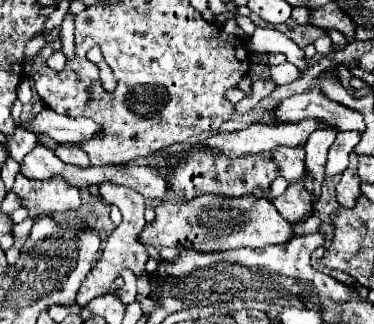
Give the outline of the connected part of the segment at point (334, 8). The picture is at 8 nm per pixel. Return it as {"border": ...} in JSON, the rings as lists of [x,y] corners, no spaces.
{"border":[[[329,2],[321,8],[311,10],[311,12],[313,12],[313,26],[323,28],[323,30],[325,28],[335,28],[341,34],[345,34],[351,43],[356,41],[354,34],[357,24],[349,16],[345,16],[345,12],[337,6],[337,2]]]}

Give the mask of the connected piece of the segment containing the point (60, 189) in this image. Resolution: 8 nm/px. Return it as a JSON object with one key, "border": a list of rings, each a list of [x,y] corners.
{"border":[[[21,172],[15,178],[13,192],[17,192],[23,200],[23,206],[29,208],[29,218],[45,214],[45,212],[63,212],[75,210],[81,206],[79,190],[73,186],[65,186],[63,180],[29,180]]]}

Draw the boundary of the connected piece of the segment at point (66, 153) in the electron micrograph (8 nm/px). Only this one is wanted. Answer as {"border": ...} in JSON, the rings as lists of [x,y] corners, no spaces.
{"border":[[[77,144],[59,146],[59,148],[55,150],[55,154],[57,154],[65,164],[75,164],[75,166],[81,166],[81,168],[87,168],[87,166],[89,166],[87,154],[85,154]]]}

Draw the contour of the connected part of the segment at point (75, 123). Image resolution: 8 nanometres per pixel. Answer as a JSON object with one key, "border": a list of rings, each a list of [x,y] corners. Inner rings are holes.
{"border":[[[43,108],[31,122],[27,122],[23,126],[27,130],[31,130],[33,134],[47,134],[59,144],[65,144],[65,142],[79,144],[79,142],[95,136],[101,130],[89,118],[67,118],[49,108]]]}

